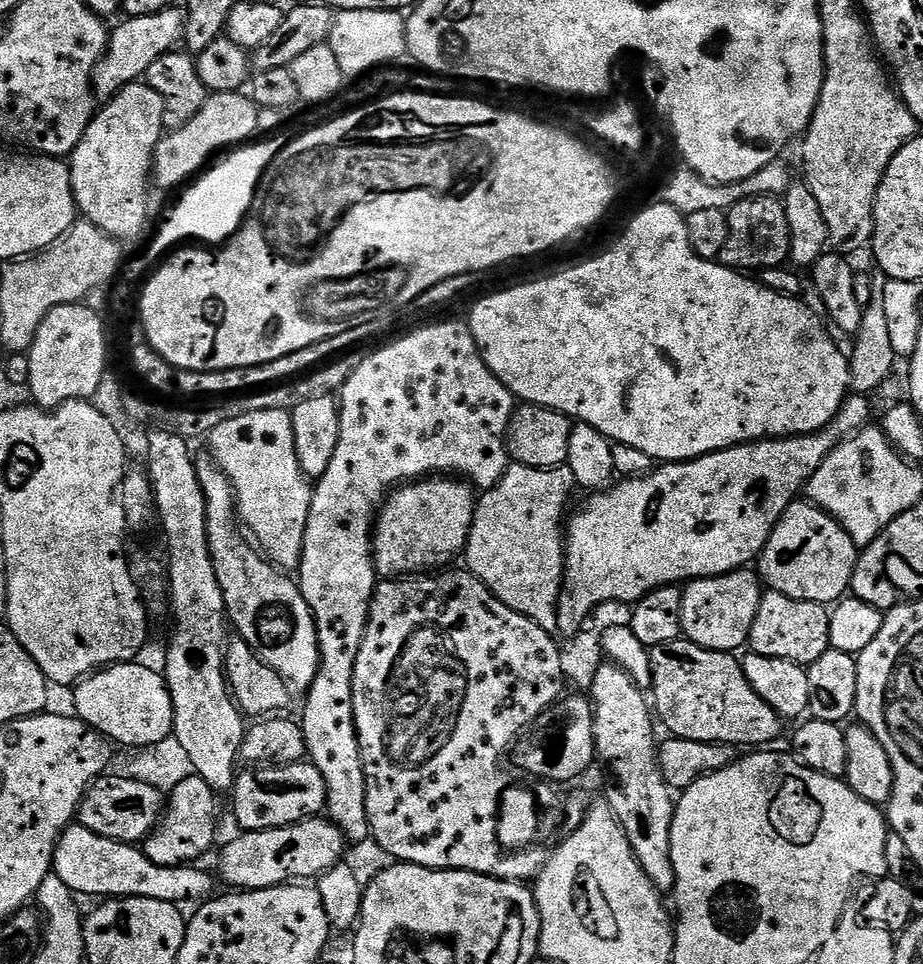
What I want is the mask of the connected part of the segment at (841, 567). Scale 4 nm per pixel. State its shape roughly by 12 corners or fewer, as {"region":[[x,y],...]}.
{"region":[[811,502],[790,505],[758,557],[771,591],[832,606],[858,549]]}

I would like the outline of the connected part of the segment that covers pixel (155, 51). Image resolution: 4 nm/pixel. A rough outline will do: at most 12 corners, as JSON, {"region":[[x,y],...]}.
{"region":[[173,6],[111,29],[92,75],[97,97],[137,83],[183,41]]}

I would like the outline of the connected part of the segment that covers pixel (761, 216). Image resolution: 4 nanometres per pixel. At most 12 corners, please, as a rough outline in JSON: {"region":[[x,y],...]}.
{"region":[[783,199],[727,209],[719,263],[760,274],[790,260]]}

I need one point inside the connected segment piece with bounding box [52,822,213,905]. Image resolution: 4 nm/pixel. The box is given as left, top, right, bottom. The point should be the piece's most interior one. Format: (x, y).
(95, 866)

